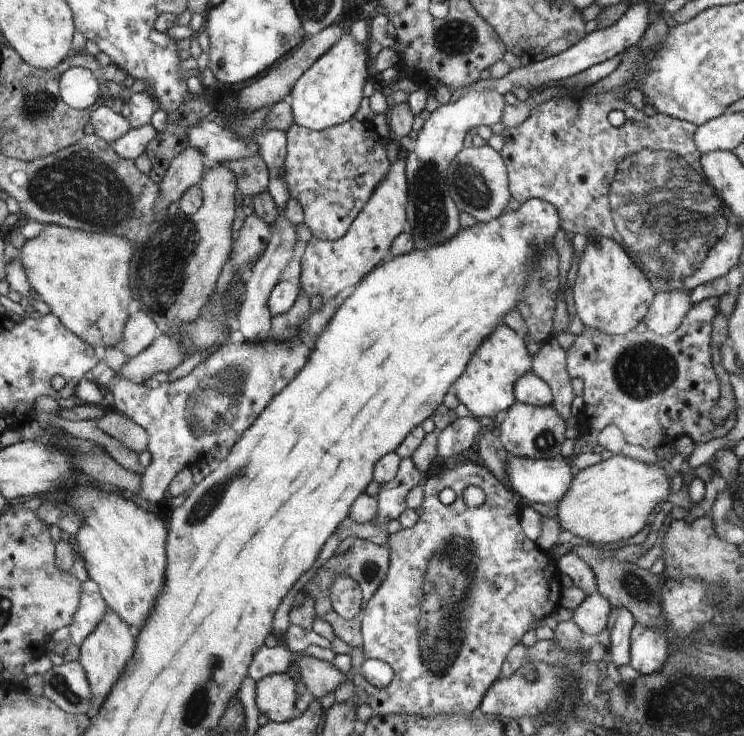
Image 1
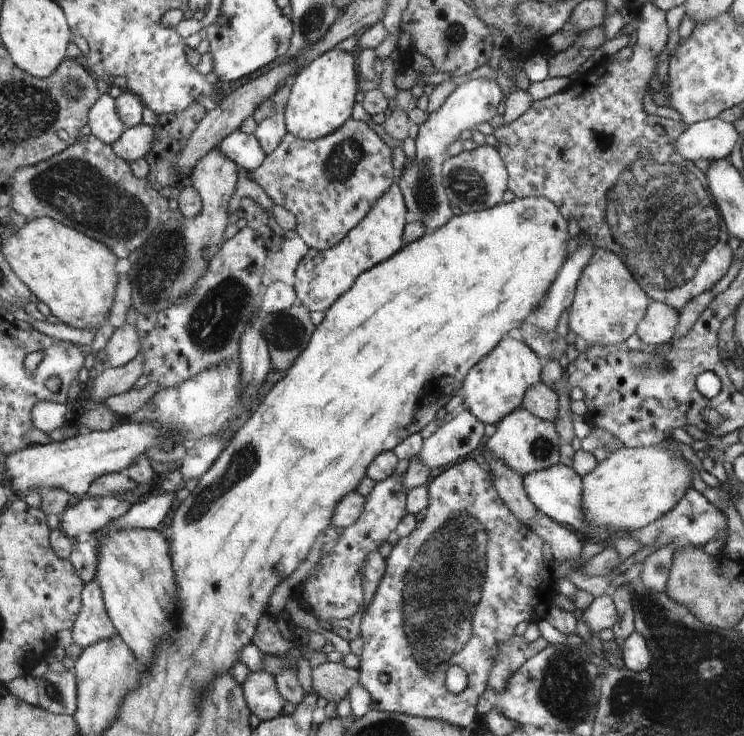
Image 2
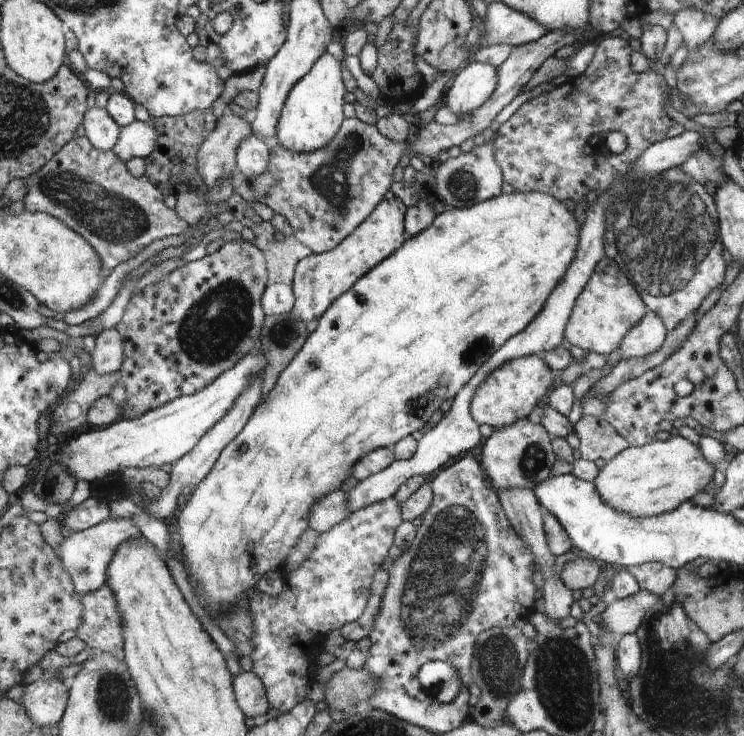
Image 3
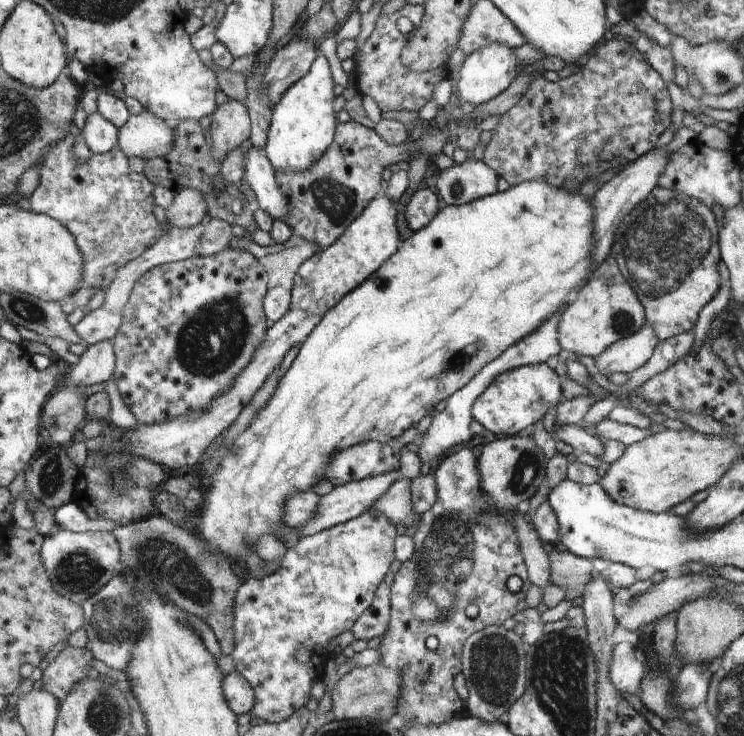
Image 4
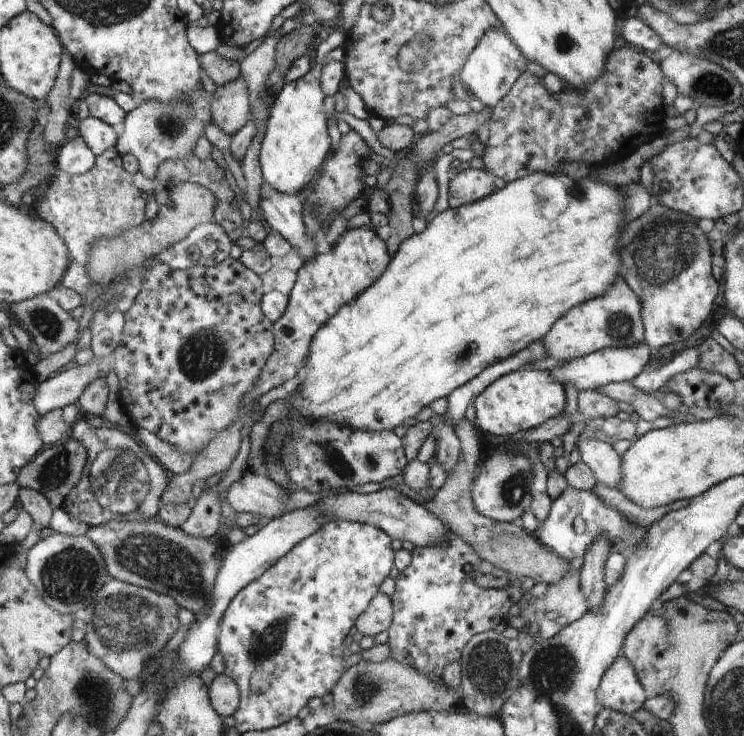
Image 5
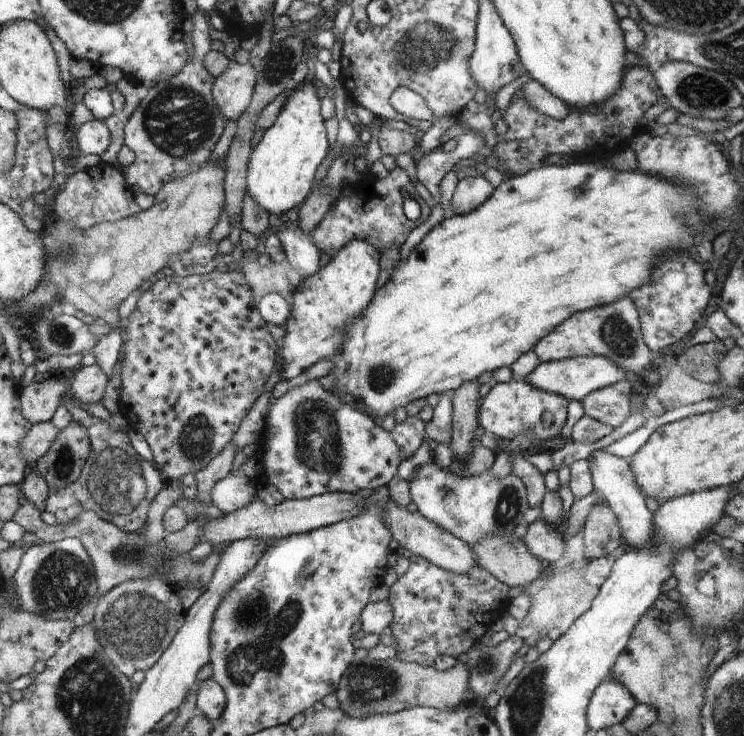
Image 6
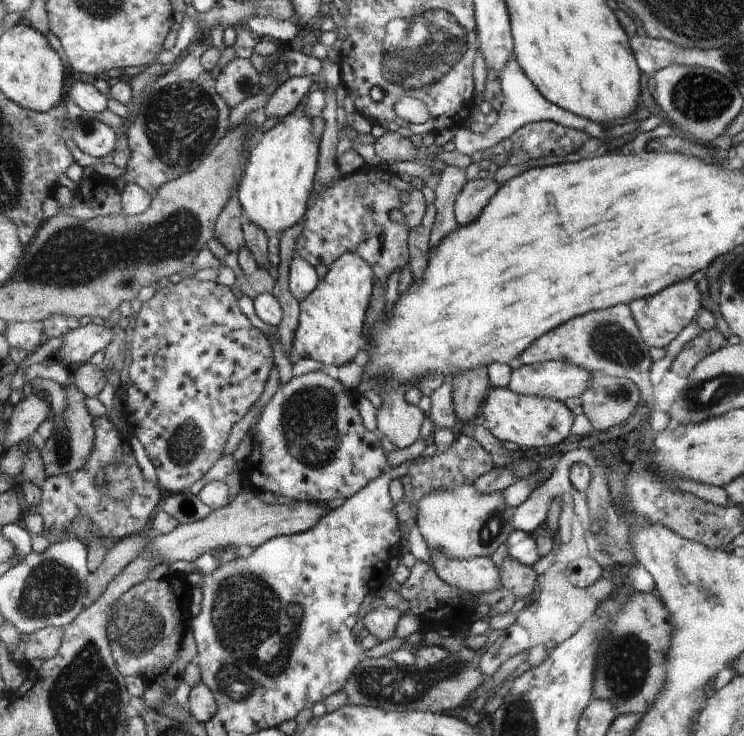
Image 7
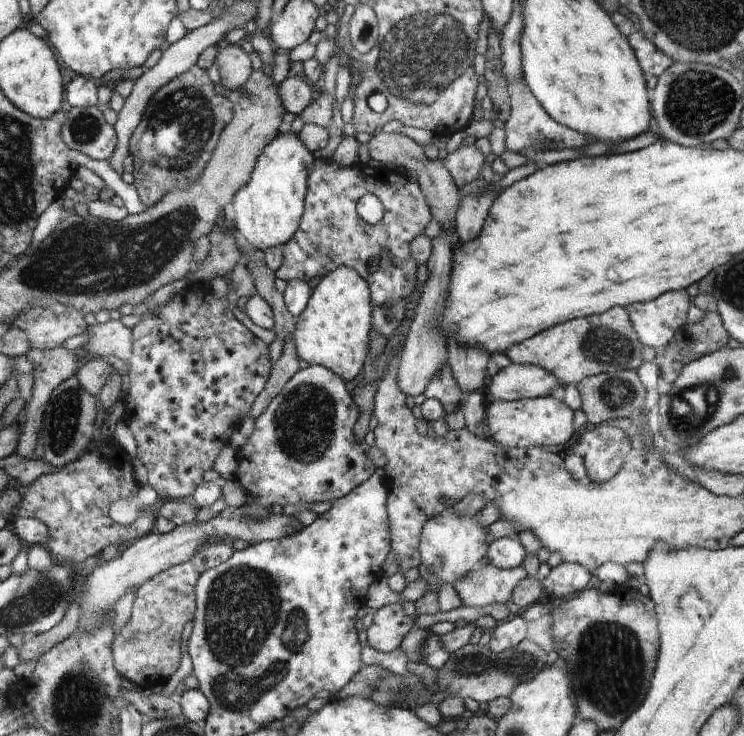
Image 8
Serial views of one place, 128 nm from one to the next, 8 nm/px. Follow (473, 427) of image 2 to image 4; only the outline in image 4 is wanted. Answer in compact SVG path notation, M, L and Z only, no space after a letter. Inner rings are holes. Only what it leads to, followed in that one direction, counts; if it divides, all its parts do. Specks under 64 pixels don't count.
M668 146L654 148L644 157L638 157L636 161L625 166L625 169L614 175L608 182L595 192L591 204L594 204L596 212L596 228L594 228L594 266L604 262L604 258L610 254L612 242L614 242L614 232L622 224L622 218L626 218L628 212L632 212L638 204L646 200L648 194L657 186L658 178L662 176L662 170L666 168L670 156L674 152L669 152ZM566 305L562 306L561 310L554 313L553 316L536 330L529 335L528 338L522 339L520 342L516 342L506 349L500 357L495 358L490 364L486 364L466 386L460 388L448 397L446 400L446 408L442 412L436 412L434 416L428 420L426 424L425 432L419 440L420 450L418 455L421 457L421 464L428 464L432 468L435 464L445 455L448 454L450 448L456 448L456 446L464 447L464 444L472 440L474 434L470 430L470 424L473 420L471 413L472 405L479 394L482 394L489 384L494 382L497 376L500 376L503 372L512 370L514 368L520 368L520 366L528 366L530 364L546 363L549 358L556 356L561 350L560 342L558 342L558 320L562 316L562 312L566 310ZM398 469L386 474L378 474L377 477L364 478L361 481L350 482L334 487L331 492L322 495L322 498L320 498L320 502L318 502L320 506L318 506L314 518L310 518L310 522L306 522L306 526L296 529L298 536L304 537L306 535L316 534L316 532L320 532L320 530L332 528L332 526L336 526L336 524L346 522L347 520L368 512L372 508L372 504L374 504L376 500L380 500L380 498L384 496L384 492L397 480Z

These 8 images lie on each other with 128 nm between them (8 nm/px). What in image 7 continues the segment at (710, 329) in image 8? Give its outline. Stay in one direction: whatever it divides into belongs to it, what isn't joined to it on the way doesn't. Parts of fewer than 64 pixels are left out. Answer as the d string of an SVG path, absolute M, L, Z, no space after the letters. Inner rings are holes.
M716 328L703 331L683 346L669 370L682 378L688 378L702 360L725 346L728 346L728 340Z

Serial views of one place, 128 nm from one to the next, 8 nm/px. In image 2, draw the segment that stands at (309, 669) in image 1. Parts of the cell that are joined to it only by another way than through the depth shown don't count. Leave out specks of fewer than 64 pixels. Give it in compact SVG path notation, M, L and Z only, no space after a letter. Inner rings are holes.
M326 661L312 668L312 690L324 700L338 704L349 696L350 689L358 685L360 672L340 663Z

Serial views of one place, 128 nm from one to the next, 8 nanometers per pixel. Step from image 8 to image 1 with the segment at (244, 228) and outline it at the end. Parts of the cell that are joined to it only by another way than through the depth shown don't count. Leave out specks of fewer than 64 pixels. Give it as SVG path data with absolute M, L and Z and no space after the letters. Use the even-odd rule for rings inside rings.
M346 32L338 42L326 54L323 54L294 84L290 94L292 98L291 108L294 123L308 130L326 130L332 126L352 120L354 112L358 110L358 104L362 100L362 88L366 84L366 50L362 44L354 40L352 34Z

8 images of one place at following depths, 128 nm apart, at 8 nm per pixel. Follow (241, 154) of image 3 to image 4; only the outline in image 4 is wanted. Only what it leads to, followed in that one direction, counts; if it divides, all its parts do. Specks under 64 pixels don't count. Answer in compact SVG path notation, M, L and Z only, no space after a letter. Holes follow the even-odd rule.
M253 145L248 148L244 160L243 180L254 190L260 209L270 214L274 221L288 220L288 198L276 184L274 168L264 148Z

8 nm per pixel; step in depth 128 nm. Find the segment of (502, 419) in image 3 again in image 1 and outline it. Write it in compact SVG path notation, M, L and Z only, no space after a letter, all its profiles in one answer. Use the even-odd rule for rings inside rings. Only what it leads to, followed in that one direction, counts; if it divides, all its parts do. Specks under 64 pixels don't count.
M502 323L493 330L492 336L482 342L482 350L478 350L474 362L470 362L470 370L462 374L462 382L458 382L458 386L454 386L452 392L459 402L468 408L469 414L474 414L477 419L491 424L501 410L508 410L517 403L514 394L517 381L532 368L533 355L530 354L523 337Z

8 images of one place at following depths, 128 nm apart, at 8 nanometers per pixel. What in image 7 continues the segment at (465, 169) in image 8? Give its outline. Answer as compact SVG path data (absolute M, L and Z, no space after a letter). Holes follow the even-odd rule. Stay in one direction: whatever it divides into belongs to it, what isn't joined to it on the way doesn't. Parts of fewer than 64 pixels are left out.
M446 165L440 173L438 182L432 188L435 194L433 204L436 208L436 216L430 233L429 248L438 246L448 234L458 230L459 224L455 219L454 204L467 181L466 171L452 165Z

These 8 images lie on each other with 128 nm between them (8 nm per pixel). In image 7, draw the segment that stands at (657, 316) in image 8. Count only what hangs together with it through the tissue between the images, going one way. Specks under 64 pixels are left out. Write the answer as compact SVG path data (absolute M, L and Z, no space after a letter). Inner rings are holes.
M682 280L666 290L662 290L662 294L654 294L652 298L644 298L638 302L632 302L631 310L633 317L637 321L637 326L640 328L641 336L644 342L655 348L666 348L668 342L678 336L678 332L682 332L698 314L700 310L700 296L696 284L692 280Z

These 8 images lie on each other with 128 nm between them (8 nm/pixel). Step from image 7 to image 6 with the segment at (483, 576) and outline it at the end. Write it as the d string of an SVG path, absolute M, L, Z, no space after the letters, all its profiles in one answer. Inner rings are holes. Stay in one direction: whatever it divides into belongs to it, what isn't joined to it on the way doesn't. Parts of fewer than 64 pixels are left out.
M392 500L386 504L384 510L385 521L389 525L389 529L394 535L394 540L410 550L412 554L428 559L432 563L436 563L442 570L450 570L454 574L468 574L470 570L477 566L477 555L470 550L469 543L462 542L462 539L456 538L454 534L450 534L450 530L444 530L442 526L438 526L438 522L430 522L424 514L417 511L409 511L406 507L397 506Z

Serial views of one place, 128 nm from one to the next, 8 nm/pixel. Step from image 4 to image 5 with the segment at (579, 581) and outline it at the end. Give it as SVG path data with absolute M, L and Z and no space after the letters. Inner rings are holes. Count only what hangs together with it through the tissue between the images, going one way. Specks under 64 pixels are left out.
M466 417L455 428L456 436L460 442L462 456L458 458L454 470L447 474L444 486L438 490L438 494L428 503L428 509L433 512L445 526L450 526L458 538L462 538L474 552L484 560L502 568L504 572L510 572L518 578L532 578L534 582L546 582L548 585L556 584L570 576L570 562L556 552L548 549L548 546L540 544L534 537L530 536L519 524L502 523L480 514L474 508L472 500L472 484L476 478L476 466L482 451L478 440L477 425L469 422Z

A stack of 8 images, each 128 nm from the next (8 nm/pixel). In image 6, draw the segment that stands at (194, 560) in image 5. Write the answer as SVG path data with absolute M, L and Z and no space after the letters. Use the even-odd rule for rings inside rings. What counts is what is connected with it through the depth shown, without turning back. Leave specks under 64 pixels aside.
M28 500L27 504L20 506L20 510L18 510L18 514L16 514L16 518L13 521L18 522L20 526L24 526L26 532L31 532L42 542L60 541L66 537L74 537L78 538L84 545L84 548L86 548L86 552L88 552L90 560L94 564L98 590L96 590L96 596L92 598L92 602L74 616L73 623L75 628L91 623L98 598L102 598L108 590L112 590L114 586L121 582L154 580L154 578L158 580L158 578L161 578L162 582L166 582L168 586L175 589L179 588L180 582L187 583L185 588L202 588L210 582L221 558L220 554L212 552L202 562L195 562L191 559L189 551L184 552L184 554L178 554L172 548L166 548L164 540L158 540L158 542L152 544L150 540L146 540L142 536L142 531L126 532L114 523L99 517L93 510L84 510L70 524L50 526L42 520L39 510Z

